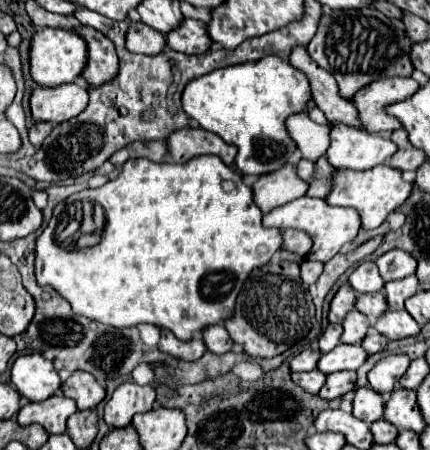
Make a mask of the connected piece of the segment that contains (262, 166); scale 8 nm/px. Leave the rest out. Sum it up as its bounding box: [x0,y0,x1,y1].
[182,58,312,176]

